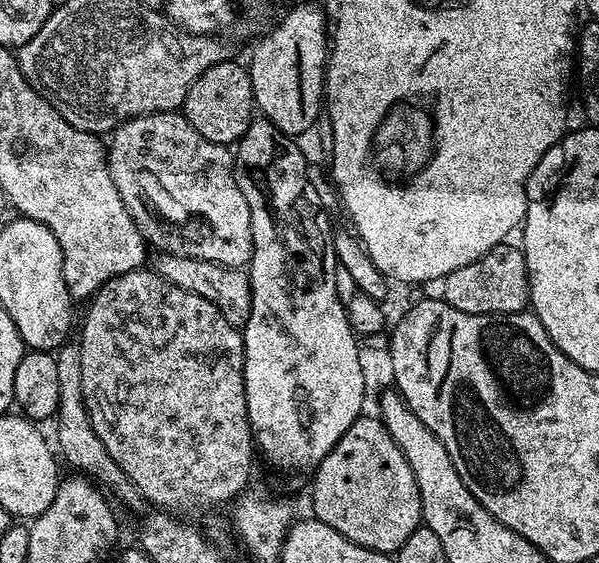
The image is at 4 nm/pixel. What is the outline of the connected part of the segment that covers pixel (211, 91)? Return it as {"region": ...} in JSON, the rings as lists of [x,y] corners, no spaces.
{"region":[[[226,61],[219,65],[211,65],[185,98],[183,114],[189,124],[195,128],[207,141],[212,143],[236,144],[238,139],[247,133],[247,125],[255,118],[253,90],[249,80],[248,70],[234,61]]]}

